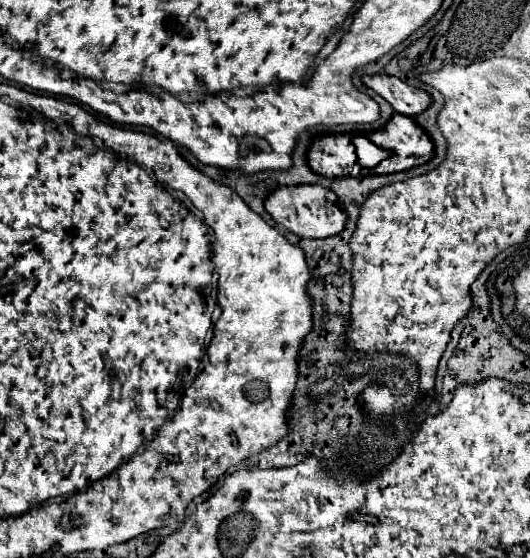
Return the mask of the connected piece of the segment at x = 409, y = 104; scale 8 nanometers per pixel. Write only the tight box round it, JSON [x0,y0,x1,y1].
[362,73,432,117]

